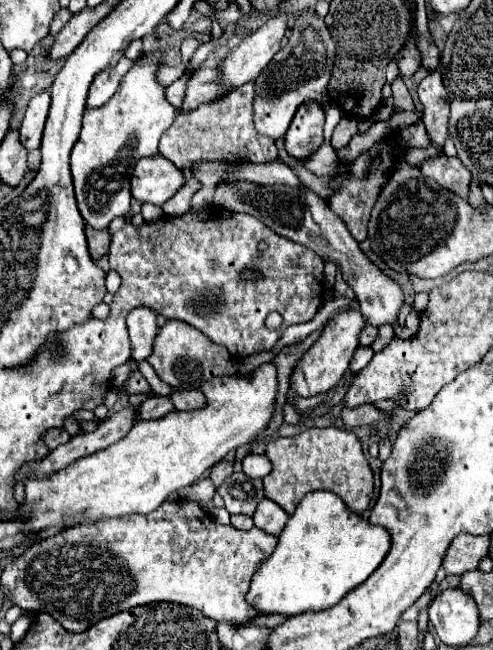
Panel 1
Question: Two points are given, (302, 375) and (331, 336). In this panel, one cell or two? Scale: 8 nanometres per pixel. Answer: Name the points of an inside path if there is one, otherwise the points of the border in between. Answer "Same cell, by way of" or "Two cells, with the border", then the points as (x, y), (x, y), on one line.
Same cell, by way of (299, 367), (323, 365)

